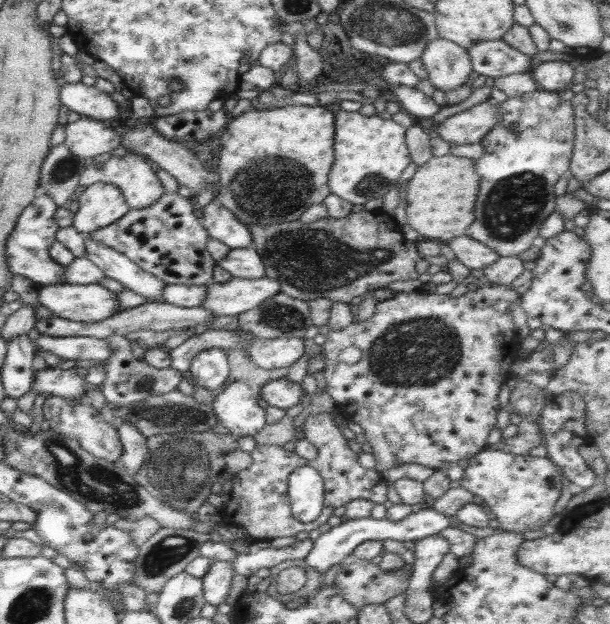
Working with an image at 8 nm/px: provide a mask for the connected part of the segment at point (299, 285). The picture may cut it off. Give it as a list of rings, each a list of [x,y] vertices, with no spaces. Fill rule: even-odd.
[[[384,210],[352,211],[344,218],[326,216],[310,223],[303,223],[298,219],[268,226],[251,224],[248,228],[252,233],[252,247],[258,252],[266,267],[265,277],[277,280],[281,291],[292,298],[308,302],[324,297],[349,305],[354,296],[360,296],[367,290],[382,289],[396,280],[419,278],[414,266],[422,257],[416,250],[415,242],[404,238],[402,229],[393,215]]]

